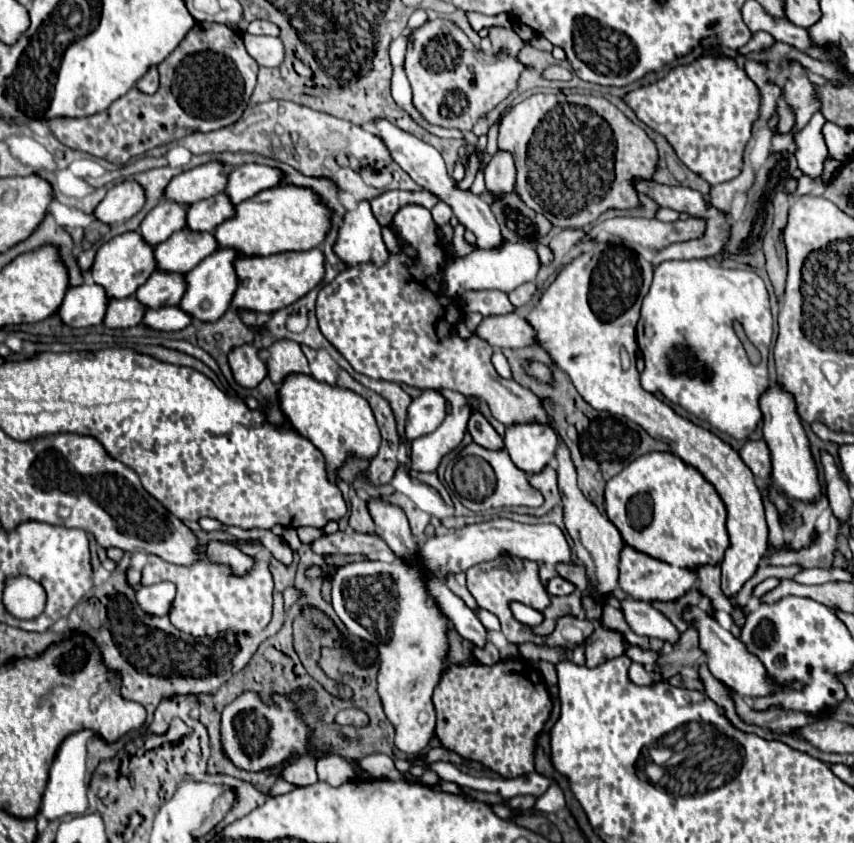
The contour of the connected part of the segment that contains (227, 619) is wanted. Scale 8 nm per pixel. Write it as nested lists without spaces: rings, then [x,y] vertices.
[[[199,546],[197,550],[202,557],[191,566],[172,564],[160,559],[158,555],[148,555],[140,585],[152,585],[161,581],[174,583],[176,599],[170,609],[170,621],[176,629],[194,638],[207,636],[216,640],[226,633],[236,636],[240,633],[254,635],[262,631],[272,619],[274,581],[268,563],[255,559],[250,573],[238,577],[228,565],[210,561],[204,546]]]

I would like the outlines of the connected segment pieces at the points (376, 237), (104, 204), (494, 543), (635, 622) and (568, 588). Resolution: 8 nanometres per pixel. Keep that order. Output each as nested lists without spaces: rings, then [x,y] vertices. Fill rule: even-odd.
[[[360,201],[356,211],[348,211],[344,215],[334,243],[334,253],[342,253],[340,261],[348,267],[358,267],[362,263],[384,265],[388,261],[390,253],[368,201]]]
[[[122,181],[114,185],[106,193],[106,197],[96,205],[94,217],[100,223],[116,225],[134,217],[138,209],[142,209],[142,201],[146,201],[146,197],[142,197],[142,189],[138,189],[138,183]]]
[[[492,519],[482,521],[476,525],[466,525],[456,531],[450,531],[440,537],[430,537],[420,547],[422,557],[430,561],[430,569],[438,573],[438,577],[446,577],[446,573],[460,573],[466,571],[470,565],[478,561],[488,561],[494,553],[514,553],[516,557],[530,557],[532,561],[556,565],[556,563],[572,563],[572,549],[564,537],[564,533],[556,525],[522,525],[510,519]]]
[[[616,591],[616,599],[620,601],[620,611],[630,625],[630,629],[638,635],[658,637],[668,643],[678,641],[678,629],[650,603],[644,601],[630,601],[630,597],[624,597],[620,591]]]
[[[554,577],[550,581],[550,585],[546,587],[546,591],[550,595],[570,595],[570,593],[576,591],[576,585],[570,583],[570,581],[566,581],[566,579],[562,579],[562,577]]]

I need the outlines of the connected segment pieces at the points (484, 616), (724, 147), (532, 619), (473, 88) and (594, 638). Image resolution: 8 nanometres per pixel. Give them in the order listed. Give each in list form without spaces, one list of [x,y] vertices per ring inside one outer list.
[[[474,609],[474,613],[476,613],[476,617],[480,619],[480,623],[484,625],[486,631],[496,629],[496,617],[494,617],[492,613],[488,613],[488,611],[484,611],[484,609]]]
[[[704,57],[694,61],[686,67],[674,67],[664,79],[660,79],[656,85],[640,87],[636,91],[630,91],[624,101],[636,111],[638,119],[652,127],[656,133],[662,133],[670,145],[674,147],[680,161],[700,175],[710,185],[718,185],[724,181],[730,181],[738,177],[742,169],[742,153],[750,139],[752,123],[758,119],[758,107],[760,107],[760,93],[756,85],[746,77],[744,69],[738,67],[734,59],[728,57]]]
[[[512,601],[510,611],[512,611],[516,621],[520,621],[522,625],[528,625],[528,627],[536,627],[536,625],[540,625],[544,621],[542,611],[534,609],[534,607],[528,607],[528,605],[520,603],[520,601]]]
[[[434,19],[424,23],[412,33],[410,45],[406,49],[406,75],[412,85],[414,93],[414,107],[424,115],[426,121],[432,125],[448,127],[448,129],[460,129],[460,131],[472,131],[476,121],[484,117],[488,111],[492,111],[498,103],[502,103],[512,91],[517,88],[521,73],[526,67],[518,59],[501,54],[501,57],[482,55],[478,49],[462,49],[462,45],[470,43],[466,35],[448,19]]]
[[[596,625],[594,633],[586,639],[586,665],[596,667],[608,659],[620,657],[624,653],[624,641],[620,633]]]

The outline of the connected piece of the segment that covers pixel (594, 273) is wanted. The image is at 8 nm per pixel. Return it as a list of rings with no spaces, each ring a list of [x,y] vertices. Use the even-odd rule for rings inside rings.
[[[596,245],[592,251],[578,255],[570,265],[566,265],[558,277],[552,281],[552,285],[542,293],[540,301],[534,305],[534,309],[526,315],[526,323],[534,327],[536,331],[536,343],[550,355],[554,365],[558,365],[562,371],[568,373],[574,387],[582,395],[582,399],[594,407],[596,411],[606,411],[612,415],[628,417],[630,421],[638,423],[650,437],[664,441],[672,447],[674,455],[678,455],[684,463],[696,467],[720,493],[726,509],[728,509],[728,535],[730,535],[730,549],[724,555],[724,561],[720,565],[722,571],[722,593],[726,597],[736,597],[736,593],[742,589],[742,585],[754,577],[758,563],[768,551],[768,525],[764,519],[764,505],[760,491],[754,485],[754,477],[750,477],[750,469],[742,465],[742,459],[738,453],[720,441],[710,431],[694,425],[692,421],[676,415],[666,403],[662,403],[656,395],[648,393],[640,385],[640,377],[636,371],[636,321],[640,315],[642,297],[648,293],[650,281],[652,281],[652,265],[640,263],[638,255],[622,245]]]

